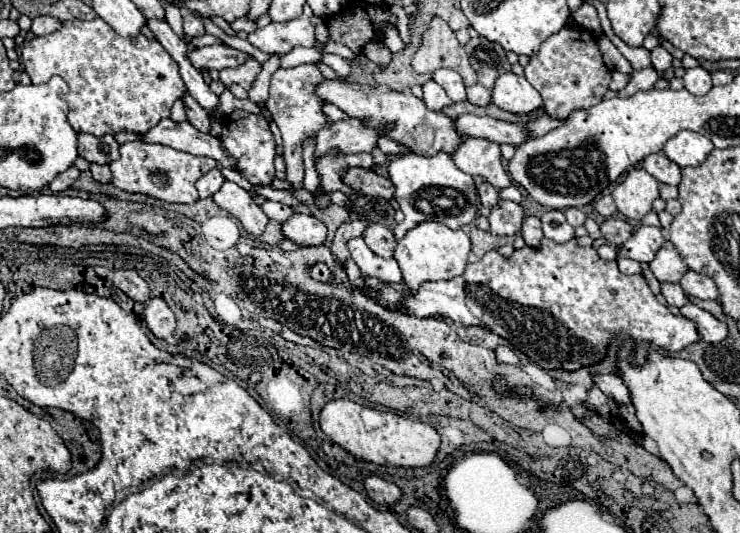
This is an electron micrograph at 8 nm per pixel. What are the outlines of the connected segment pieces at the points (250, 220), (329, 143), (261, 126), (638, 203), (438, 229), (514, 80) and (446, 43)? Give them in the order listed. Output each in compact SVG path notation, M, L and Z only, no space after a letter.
M225 181L223 187L213 195L213 201L229 211L233 217L237 217L241 221L241 225L245 227L247 233L259 237L265 231L267 225L267 215L263 213L263 209L255 203L255 199L251 197L249 191L245 191L243 187L239 187L233 181Z
M347 119L339 123L331 123L329 127L321 129L317 133L317 145L315 145L315 159L321 159L323 155L331 153L331 149L337 149L341 155L355 155L355 153L369 153L377 147L379 131L373 131L359 119Z
M233 111L223 119L223 131L219 135L225 149L237 159L237 171L251 185L269 185L275 177L275 139L269 127L269 121L263 115L253 115L247 111Z
M631 169L623 183L613 191L615 205L631 221L641 221L653 211L653 201L659 197L659 183L645 169Z
M425 221L419 223L415 229L407 231L403 239L397 241L395 249L395 261L401 267L403 283L411 293L417 291L417 287L425 281L441 281L441 279L453 279L461 275L467 267L467 255L471 251L471 241L467 231L463 229L449 229L437 221Z
M503 73L497 77L491 91L493 103L511 113L531 113L543 105L539 91L525 79L515 73Z
M435 17L423 35L423 45L413 57L413 69L417 73L433 73L441 67L449 67L463 77L465 85L477 83L477 73L469 65L465 49L459 45L449 25Z

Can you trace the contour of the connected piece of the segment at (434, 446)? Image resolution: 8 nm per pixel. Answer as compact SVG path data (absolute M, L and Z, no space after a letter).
M349 399L329 401L319 415L319 425L323 433L353 457L395 467L425 467L429 465L439 449L439 433L421 421L411 421L393 411L379 411L373 407L361 407Z

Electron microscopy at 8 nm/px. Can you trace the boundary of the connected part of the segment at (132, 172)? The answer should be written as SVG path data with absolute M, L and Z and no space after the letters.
M143 141L125 143L119 147L119 153L121 157L109 163L109 169L113 175L111 183L123 191L145 193L167 203L195 203L199 199L197 187L195 187L197 179L209 173L217 165L217 161L209 157L195 157L171 147L151 145Z

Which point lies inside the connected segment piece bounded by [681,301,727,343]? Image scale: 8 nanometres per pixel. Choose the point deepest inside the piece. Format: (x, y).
(710, 328)

